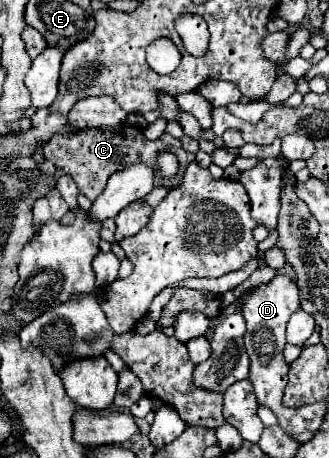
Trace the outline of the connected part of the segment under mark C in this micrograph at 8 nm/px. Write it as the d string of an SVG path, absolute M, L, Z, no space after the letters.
M117 124L111 128L107 128L107 126L105 128L85 128L85 130L79 130L77 134L63 134L63 136L51 138L43 146L43 156L47 160L51 160L59 170L73 176L79 190L91 202L105 190L105 184L115 170L121 170L121 166L127 166L133 162L157 164L157 156L161 152L171 152L177 156L179 172L185 172L185 168L195 160L195 154L183 150L181 140L177 140L169 134L163 134L159 140L151 142L143 136L143 132L139 128L127 126L127 124Z

